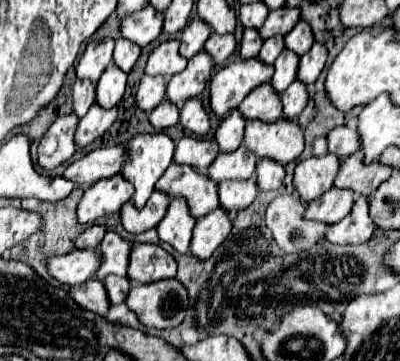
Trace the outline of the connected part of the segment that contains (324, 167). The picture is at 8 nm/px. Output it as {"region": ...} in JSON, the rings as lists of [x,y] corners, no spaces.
{"region":[[[324,154],[320,158],[312,156],[298,162],[294,172],[294,188],[300,194],[302,202],[320,198],[334,186],[334,176],[338,174],[340,158],[334,154]]]}

